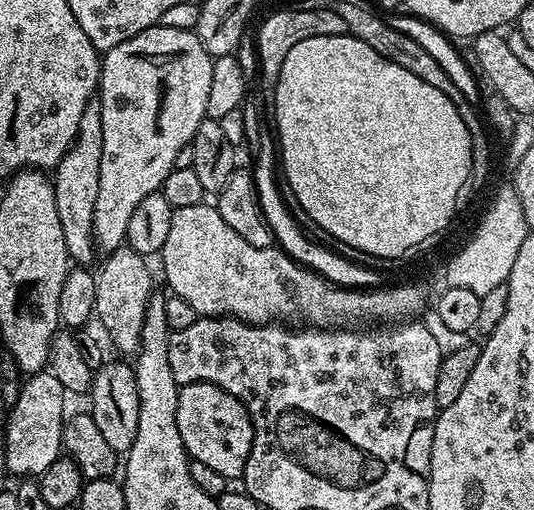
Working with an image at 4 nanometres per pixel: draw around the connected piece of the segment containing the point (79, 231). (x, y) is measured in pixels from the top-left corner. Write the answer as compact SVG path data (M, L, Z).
M91 99L80 119L78 138L74 140L70 150L60 159L57 169L52 173L56 215L60 215L60 227L64 231L64 247L71 262L78 267L93 266L94 257L96 258L92 217L96 215L96 191L100 191L100 155L103 143L102 103L101 100Z

